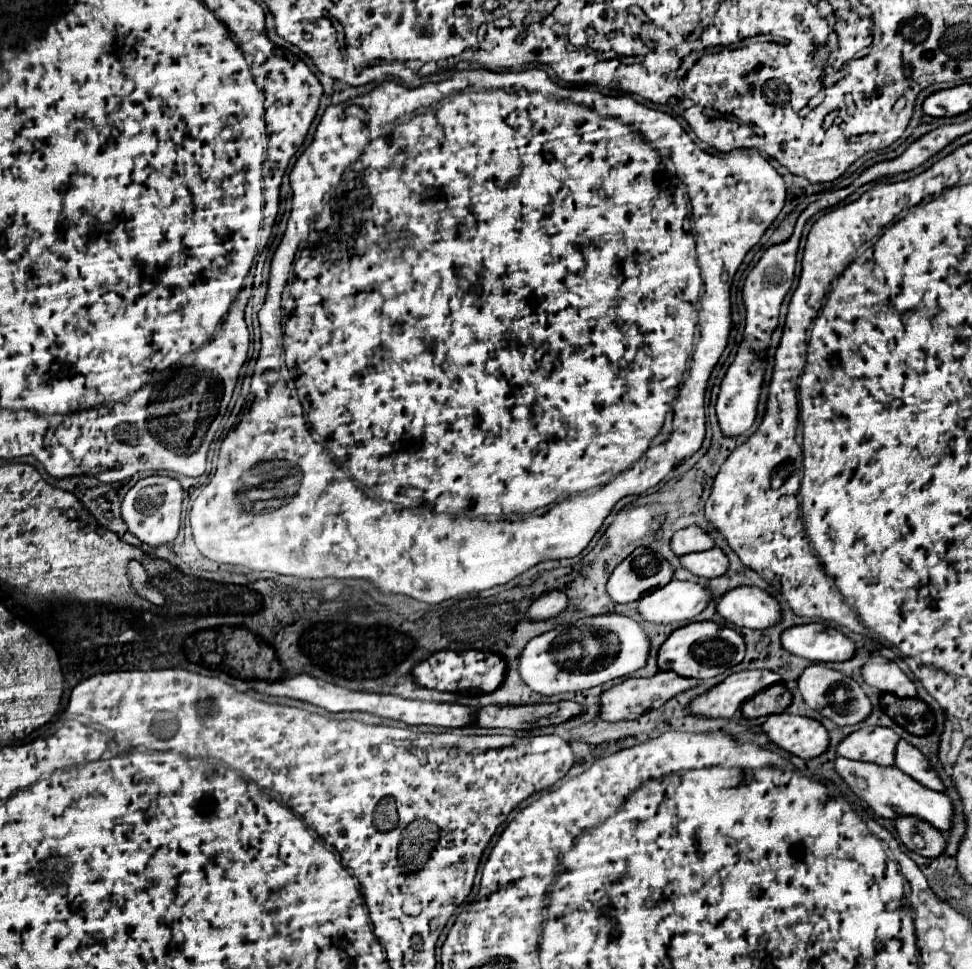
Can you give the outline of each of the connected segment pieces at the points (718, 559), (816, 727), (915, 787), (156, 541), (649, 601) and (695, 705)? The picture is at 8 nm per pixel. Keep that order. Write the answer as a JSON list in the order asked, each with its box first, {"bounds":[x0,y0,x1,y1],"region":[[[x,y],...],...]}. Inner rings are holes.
[{"bounds":[680,547,728,579],"region":[[[712,547],[704,553],[682,555],[680,561],[688,571],[692,571],[694,575],[704,577],[704,579],[714,579],[728,571],[728,557],[724,555],[724,551],[720,547]]]},{"bounds":[762,715,830,759],"region":[[[770,715],[762,725],[762,731],[770,737],[772,743],[798,755],[800,759],[814,759],[830,745],[826,727],[818,719],[802,715]]]},{"bounds":[836,757,954,833],"region":[[[844,757],[836,759],[836,771],[842,775],[842,779],[852,787],[852,791],[862,797],[876,815],[884,819],[896,819],[896,817],[918,817],[932,827],[936,827],[942,833],[948,833],[952,829],[952,817],[954,817],[954,805],[948,795],[936,793],[928,787],[922,787],[916,783],[910,775],[902,773],[898,767],[880,767],[866,761],[850,761]],[[856,779],[866,781],[866,789],[860,789],[856,785]]]},{"bounds":[122,475,184,547],"region":[[[160,475],[144,477],[126,493],[122,501],[122,519],[128,525],[128,531],[136,535],[142,543],[148,543],[150,547],[164,545],[174,541],[178,535],[182,499],[184,499],[184,491],[176,479],[160,477]]]},{"bounds":[638,581,714,623],"region":[[[672,581],[668,587],[660,587],[654,593],[638,601],[638,611],[646,621],[652,623],[674,623],[690,621],[702,613],[708,603],[714,599],[714,593],[708,587],[694,581]]]},{"bounds":[690,669,780,719],"region":[[[748,669],[732,673],[706,695],[694,699],[690,703],[690,711],[694,715],[704,715],[712,719],[732,717],[744,705],[744,701],[752,699],[756,693],[776,683],[780,683],[780,675],[770,669]]]}]

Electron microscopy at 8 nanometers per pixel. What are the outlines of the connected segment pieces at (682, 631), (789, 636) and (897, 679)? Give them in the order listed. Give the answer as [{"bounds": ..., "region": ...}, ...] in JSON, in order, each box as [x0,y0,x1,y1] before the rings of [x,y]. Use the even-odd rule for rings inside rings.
[{"bounds":[658,621,746,679],"region":[[[700,621],[700,623],[688,623],[676,629],[664,641],[658,653],[658,667],[662,671],[674,671],[682,677],[710,679],[738,665],[744,659],[744,655],[746,655],[746,643],[744,643],[744,637],[736,629],[720,627],[714,621]]]},{"bounds":[782,623,856,661],"region":[[[808,623],[784,631],[782,645],[792,655],[810,661],[848,661],[856,655],[856,645],[850,637],[828,625]]]},{"bounds":[862,655,918,697],"region":[[[872,655],[862,669],[862,675],[864,683],[880,691],[894,693],[896,697],[918,697],[916,685],[908,679],[908,675],[894,661],[882,655]]]}]

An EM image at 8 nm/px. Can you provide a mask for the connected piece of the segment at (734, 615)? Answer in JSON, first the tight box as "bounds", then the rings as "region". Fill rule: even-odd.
{"bounds":[718,587,780,629],"region":[[[738,587],[722,595],[718,601],[718,613],[728,625],[764,629],[772,623],[780,623],[780,603],[760,587]]]}

